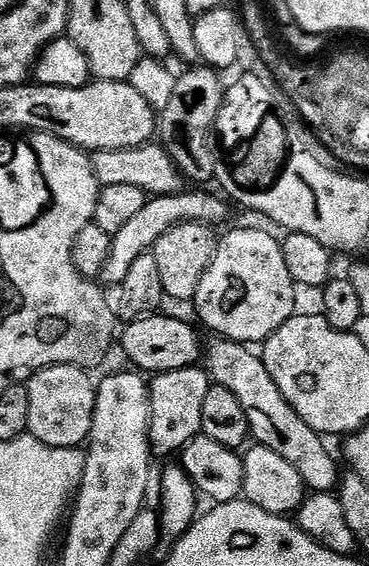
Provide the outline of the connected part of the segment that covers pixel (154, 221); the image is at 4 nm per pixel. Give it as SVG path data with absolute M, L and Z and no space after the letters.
M198 188L198 191L189 190L180 194L160 194L151 197L144 204L144 208L140 208L140 213L133 220L128 220L128 224L124 224L124 228L113 231L112 252L108 252L108 260L104 264L104 272L101 277L101 281L107 287L121 287L132 264L136 264L136 260L140 260L140 256L151 253L160 240L160 236L164 236L166 232L172 232L172 228L185 222L215 224L214 222L225 220L227 203L217 193L215 193L216 195L205 194L202 191L205 189L202 188Z

